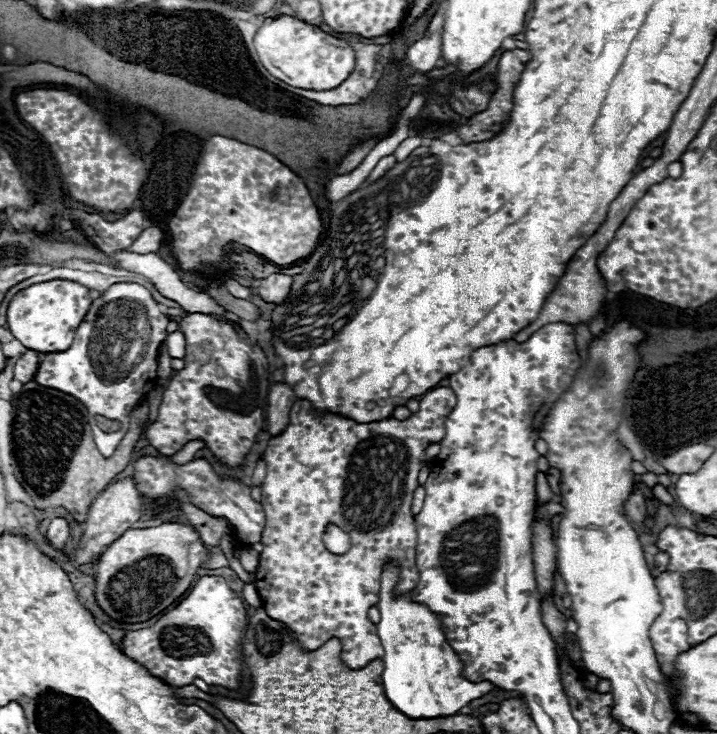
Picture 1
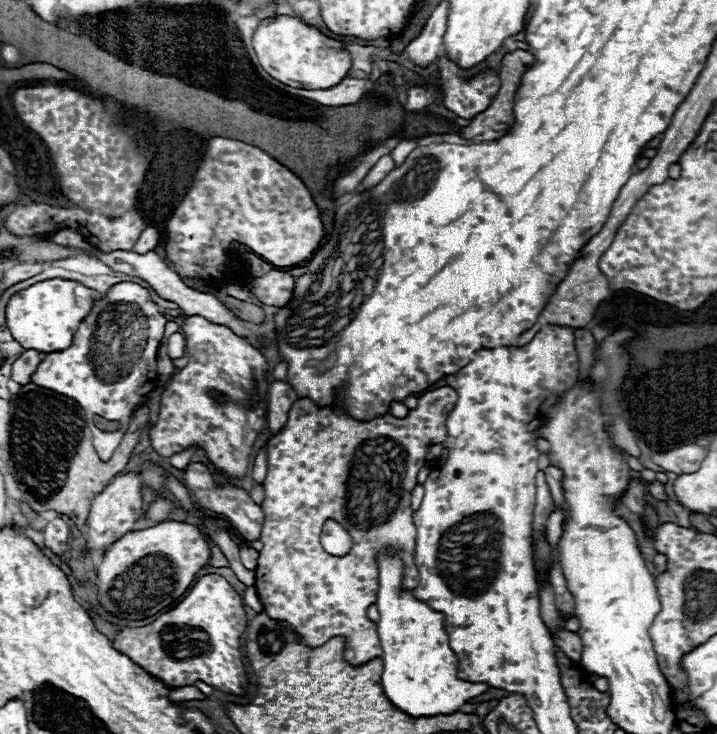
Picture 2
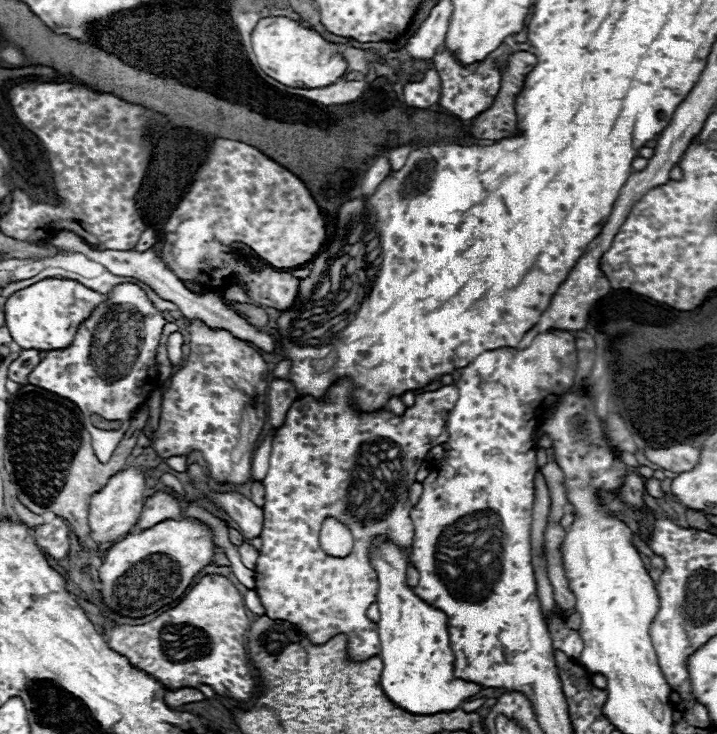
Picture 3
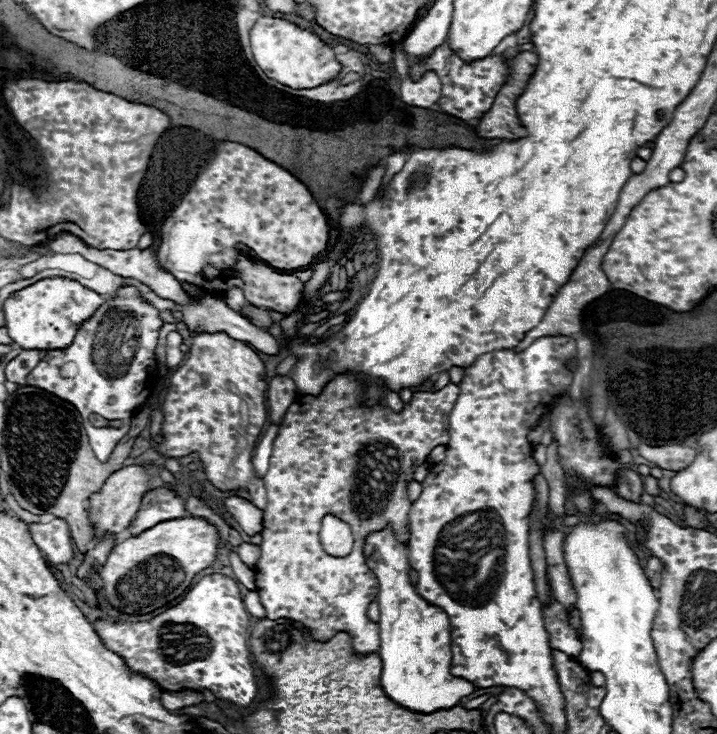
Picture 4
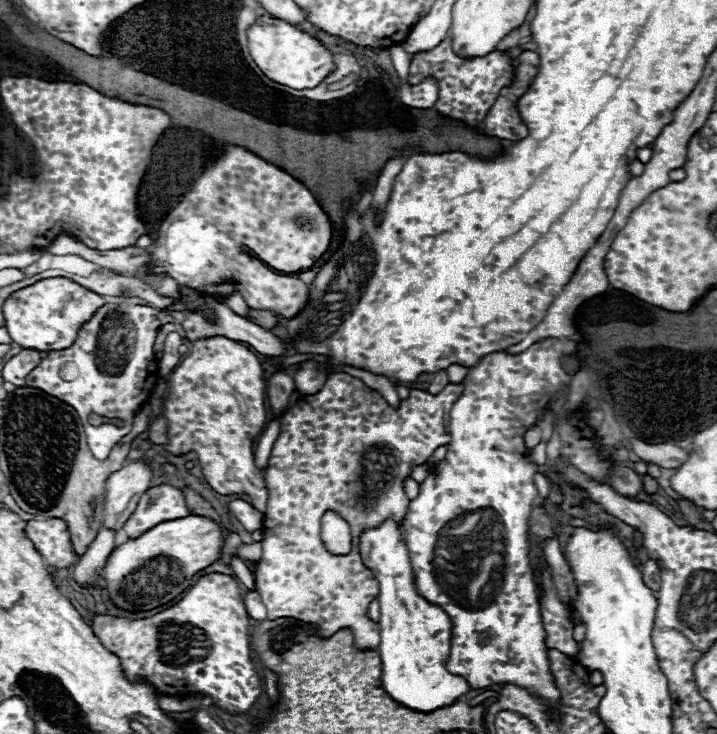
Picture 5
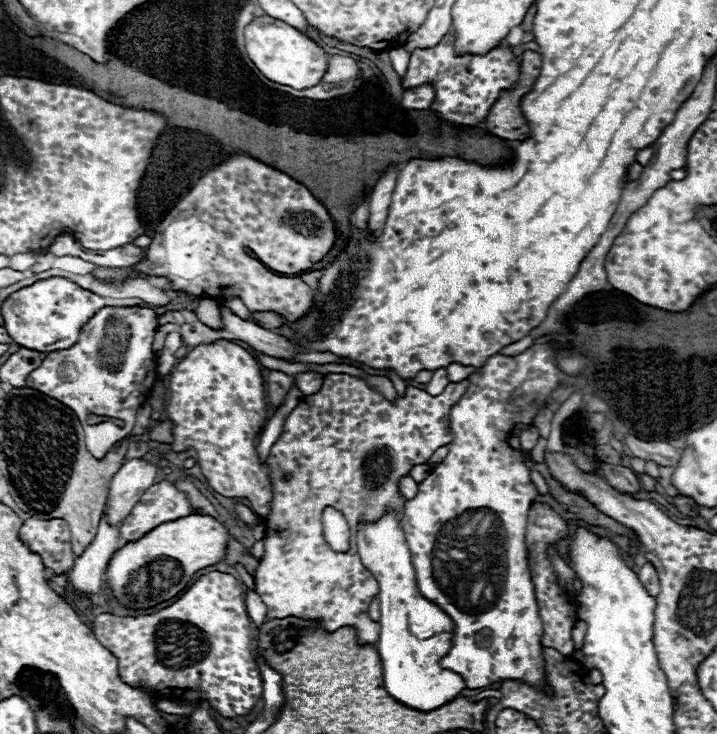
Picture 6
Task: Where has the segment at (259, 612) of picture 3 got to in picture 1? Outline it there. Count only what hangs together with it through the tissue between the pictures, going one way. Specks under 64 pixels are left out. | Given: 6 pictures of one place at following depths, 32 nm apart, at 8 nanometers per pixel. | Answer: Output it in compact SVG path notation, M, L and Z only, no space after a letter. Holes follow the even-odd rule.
M244 584L242 596L244 596L244 602L246 602L248 606L254 606L254 608L260 608L260 606L262 606L262 600L260 600L258 590L256 590L254 584Z

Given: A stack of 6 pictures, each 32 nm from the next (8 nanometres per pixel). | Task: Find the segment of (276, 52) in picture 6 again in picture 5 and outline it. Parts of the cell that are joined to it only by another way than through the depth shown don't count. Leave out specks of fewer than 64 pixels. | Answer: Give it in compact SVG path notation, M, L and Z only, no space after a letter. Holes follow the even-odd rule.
M260 16L256 22L246 30L248 36L248 52L252 60L258 64L258 68L274 82L290 86L294 90L314 88L318 86L334 68L332 54L310 34L298 30L296 26L272 18L272 16Z

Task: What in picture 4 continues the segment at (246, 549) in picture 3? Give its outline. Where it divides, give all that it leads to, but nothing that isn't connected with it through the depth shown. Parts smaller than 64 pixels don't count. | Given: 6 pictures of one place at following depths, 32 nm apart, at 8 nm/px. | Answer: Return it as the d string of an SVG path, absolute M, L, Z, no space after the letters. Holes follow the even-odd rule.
M244 544L244 550L242 550L242 546L238 548L238 554L240 554L240 558L242 558L242 562L244 564L248 564L248 566L254 566L254 562L258 560L258 548L256 546L252 546L252 544Z

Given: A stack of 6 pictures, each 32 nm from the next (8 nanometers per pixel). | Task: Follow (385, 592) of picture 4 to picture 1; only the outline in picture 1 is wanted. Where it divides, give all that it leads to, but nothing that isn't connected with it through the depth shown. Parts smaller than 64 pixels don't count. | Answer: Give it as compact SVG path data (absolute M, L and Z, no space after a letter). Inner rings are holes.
M384 564L380 578L378 610L380 622L378 638L384 648L384 672L382 688L386 698L396 710L410 718L438 718L452 716L462 706L494 690L490 682L470 682L460 676L462 662L450 648L446 634L442 630L440 616L428 610L424 604L414 602L408 594L394 596L394 588L400 578L400 568L396 564Z

